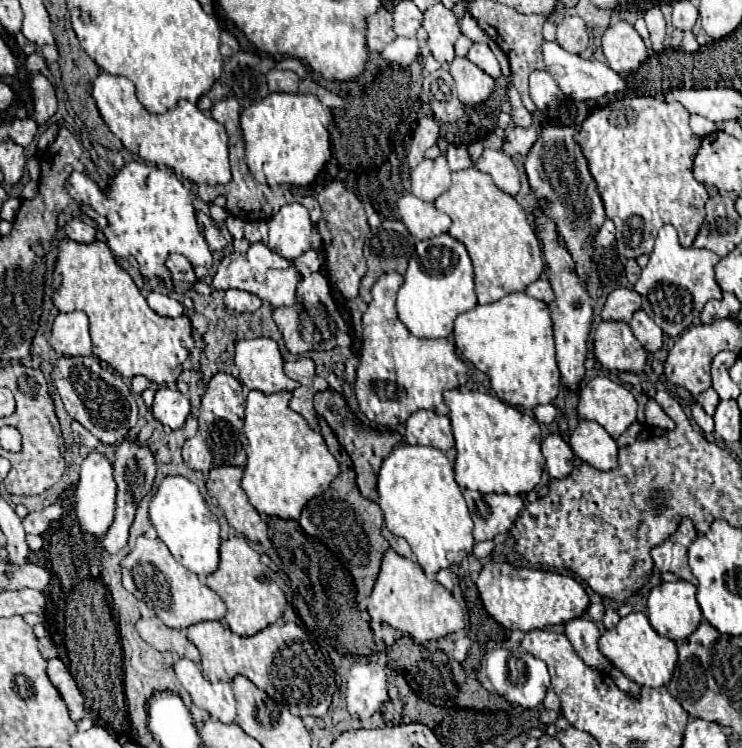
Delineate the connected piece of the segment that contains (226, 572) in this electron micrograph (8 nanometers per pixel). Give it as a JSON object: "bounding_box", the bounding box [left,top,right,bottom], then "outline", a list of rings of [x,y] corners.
{"bounding_box":[206,537,287,637],"outline":[[[232,537],[222,541],[218,571],[206,579],[206,585],[214,593],[218,593],[226,603],[228,613],[224,621],[230,627],[230,631],[240,637],[256,635],[268,625],[274,625],[282,617],[287,606],[286,595],[276,583],[274,571],[262,565],[260,555],[246,543],[244,537]]]}

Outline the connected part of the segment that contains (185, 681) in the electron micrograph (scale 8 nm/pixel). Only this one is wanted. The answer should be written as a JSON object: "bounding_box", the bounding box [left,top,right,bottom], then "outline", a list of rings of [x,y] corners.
{"bounding_box":[174,659,236,723],"outline":[[[178,659],[174,663],[180,685],[190,693],[194,705],[208,711],[210,717],[222,723],[234,723],[236,701],[230,683],[210,683],[204,679],[200,667],[190,659]]]}

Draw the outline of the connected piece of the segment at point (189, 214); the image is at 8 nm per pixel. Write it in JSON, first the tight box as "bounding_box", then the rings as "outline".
{"bounding_box":[66,161,212,283],"outline":[[[132,161],[114,175],[114,183],[108,185],[108,189],[104,191],[88,175],[72,171],[66,181],[66,191],[76,203],[84,203],[92,207],[98,215],[104,215],[108,219],[104,235],[114,257],[118,261],[128,255],[136,257],[140,271],[146,279],[162,277],[186,283],[196,281],[194,269],[179,274],[172,274],[168,270],[164,263],[170,253],[184,255],[192,267],[212,267],[212,253],[196,225],[192,195],[170,169],[160,169],[156,165]]]}

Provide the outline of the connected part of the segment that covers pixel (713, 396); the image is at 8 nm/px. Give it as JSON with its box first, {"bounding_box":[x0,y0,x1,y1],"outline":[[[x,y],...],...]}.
{"bounding_box":[698,387,720,415],"outline":[[[708,387],[706,391],[702,391],[702,393],[698,395],[698,403],[704,407],[704,411],[706,411],[708,415],[712,415],[712,413],[716,411],[718,401],[720,401],[720,397],[718,397],[718,393],[716,393],[712,387]]]}

